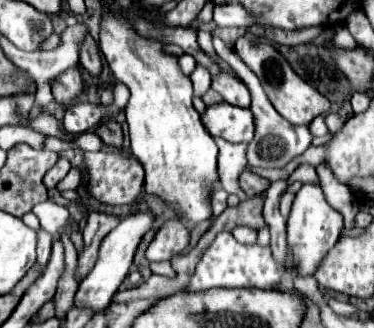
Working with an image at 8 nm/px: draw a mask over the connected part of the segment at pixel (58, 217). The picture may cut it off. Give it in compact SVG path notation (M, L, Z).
M46 199L44 203L34 205L32 213L40 219L42 229L46 229L53 236L56 235L56 229L68 219L68 209L50 201L50 199Z

